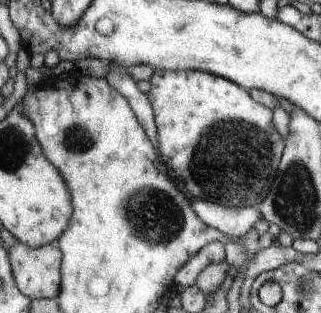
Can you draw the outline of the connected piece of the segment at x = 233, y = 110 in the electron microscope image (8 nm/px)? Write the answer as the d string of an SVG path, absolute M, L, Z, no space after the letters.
M154 69L147 98L154 110L159 154L183 188L195 198L223 207L257 207L274 188L285 142L275 130L271 110L257 104L247 90L230 79L203 71Z

